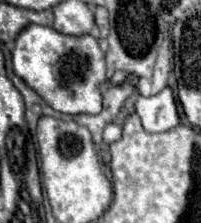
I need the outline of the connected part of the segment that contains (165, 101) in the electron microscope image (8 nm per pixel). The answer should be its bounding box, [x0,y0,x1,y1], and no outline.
[134,88,180,134]

